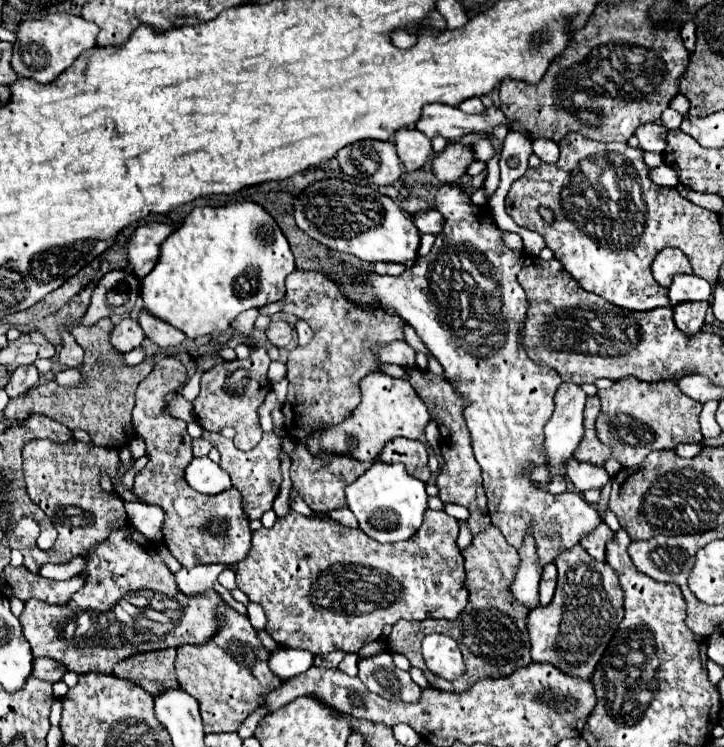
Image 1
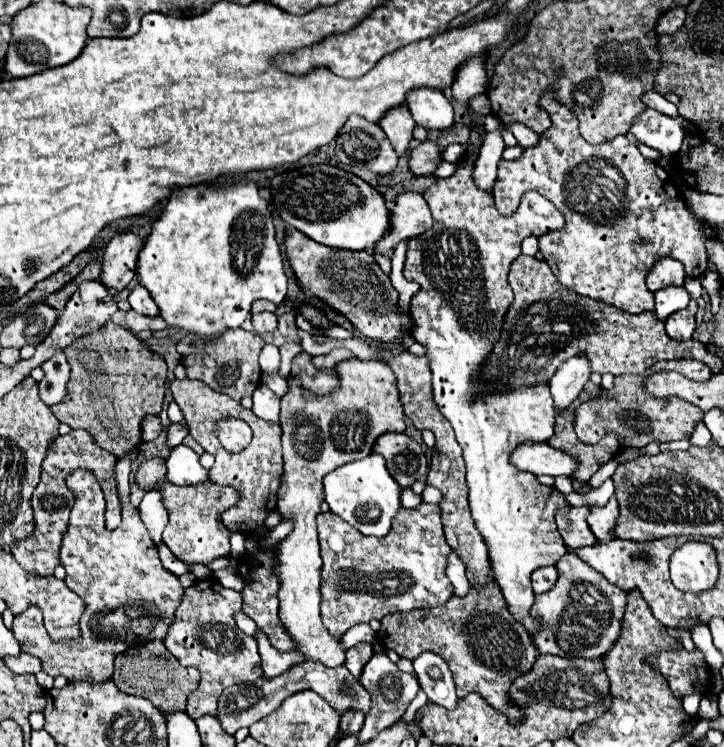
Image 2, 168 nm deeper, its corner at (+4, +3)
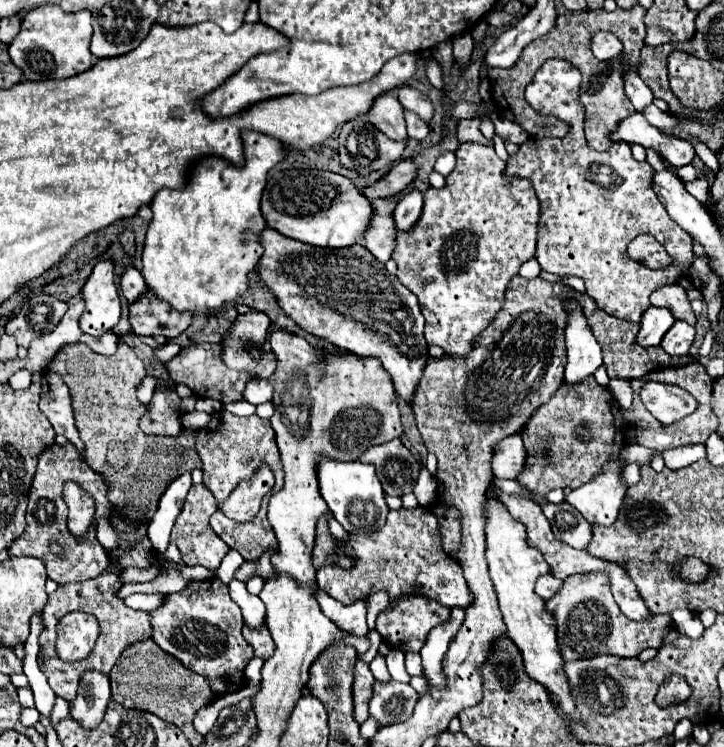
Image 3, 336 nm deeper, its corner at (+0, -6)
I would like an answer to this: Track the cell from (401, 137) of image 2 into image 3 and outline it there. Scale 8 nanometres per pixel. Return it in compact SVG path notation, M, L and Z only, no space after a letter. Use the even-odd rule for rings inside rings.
M380 94L376 102L372 104L372 110L368 110L368 120L382 130L392 140L406 140L406 122L404 122L404 108L398 102L396 94Z

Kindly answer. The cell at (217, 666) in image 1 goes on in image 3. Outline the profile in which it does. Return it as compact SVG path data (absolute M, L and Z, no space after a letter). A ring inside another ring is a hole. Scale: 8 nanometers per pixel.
M220 578L190 580L184 590L164 596L162 606L150 610L150 622L152 640L184 666L206 676L212 686L218 686L218 694L244 686L242 670L252 660L252 648L242 636L242 612Z

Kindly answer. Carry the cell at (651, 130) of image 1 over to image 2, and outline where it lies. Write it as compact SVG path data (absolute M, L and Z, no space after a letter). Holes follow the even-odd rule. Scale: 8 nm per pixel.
M646 109L644 113L640 113L632 123L630 133L636 137L638 143L658 149L664 157L674 155L680 149L682 139L686 137L680 121L654 109Z

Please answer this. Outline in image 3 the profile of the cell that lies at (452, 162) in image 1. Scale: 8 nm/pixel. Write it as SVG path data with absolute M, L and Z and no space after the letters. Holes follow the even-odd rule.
M398 160L378 182L374 182L372 186L360 188L360 192L368 198L368 200L376 200L376 198L390 198L398 192L404 192L410 182L416 176L416 166L412 160Z

